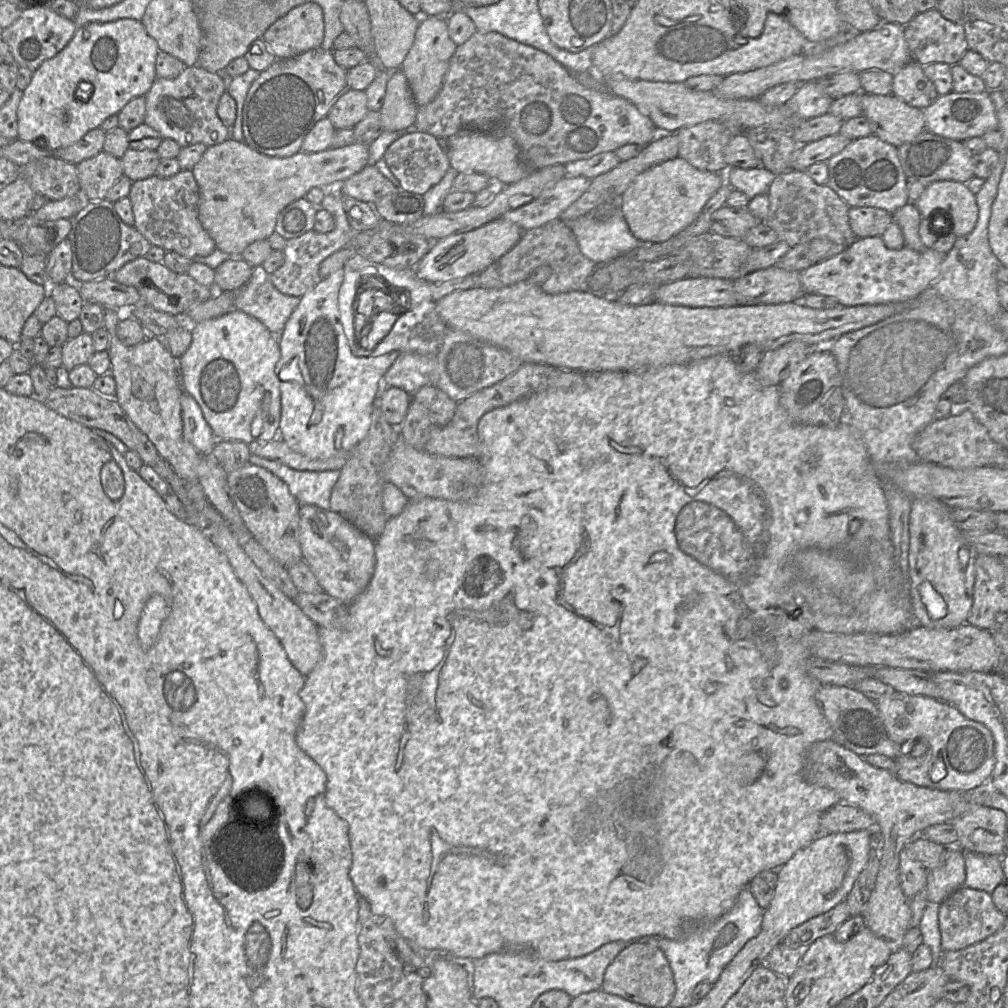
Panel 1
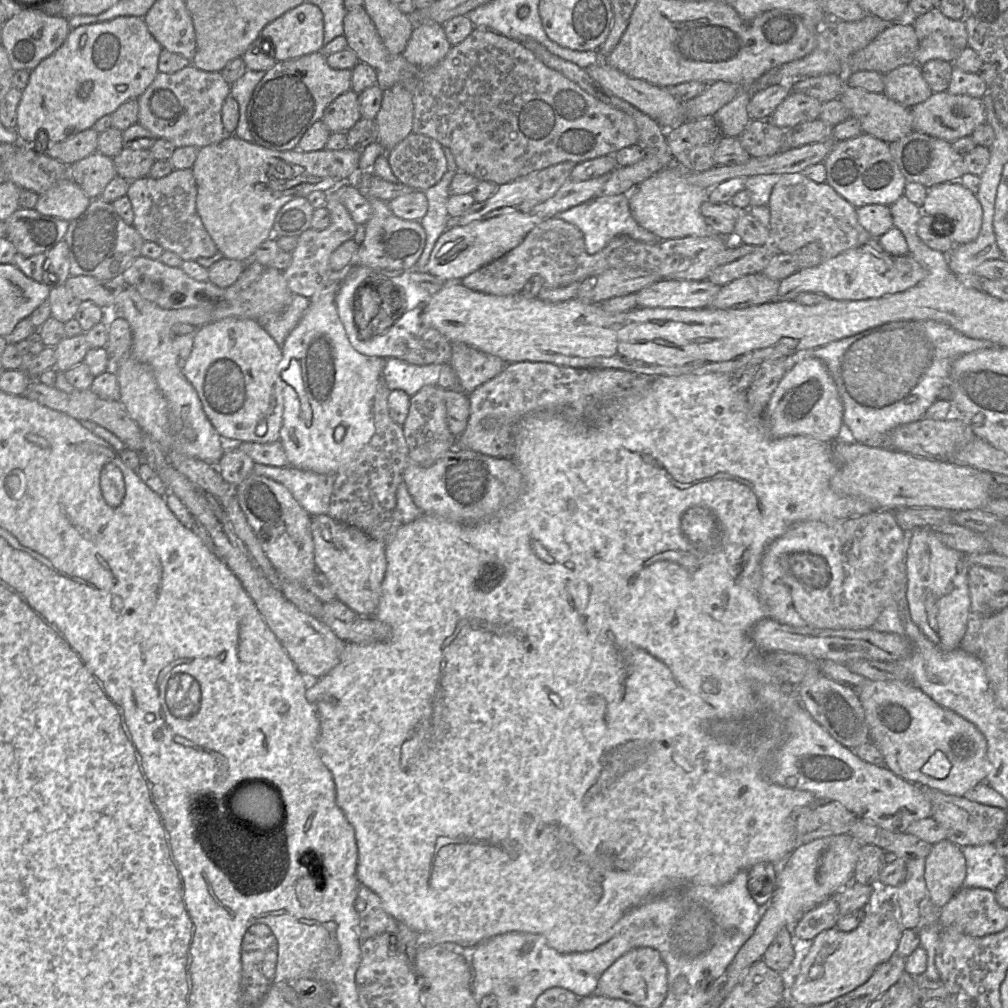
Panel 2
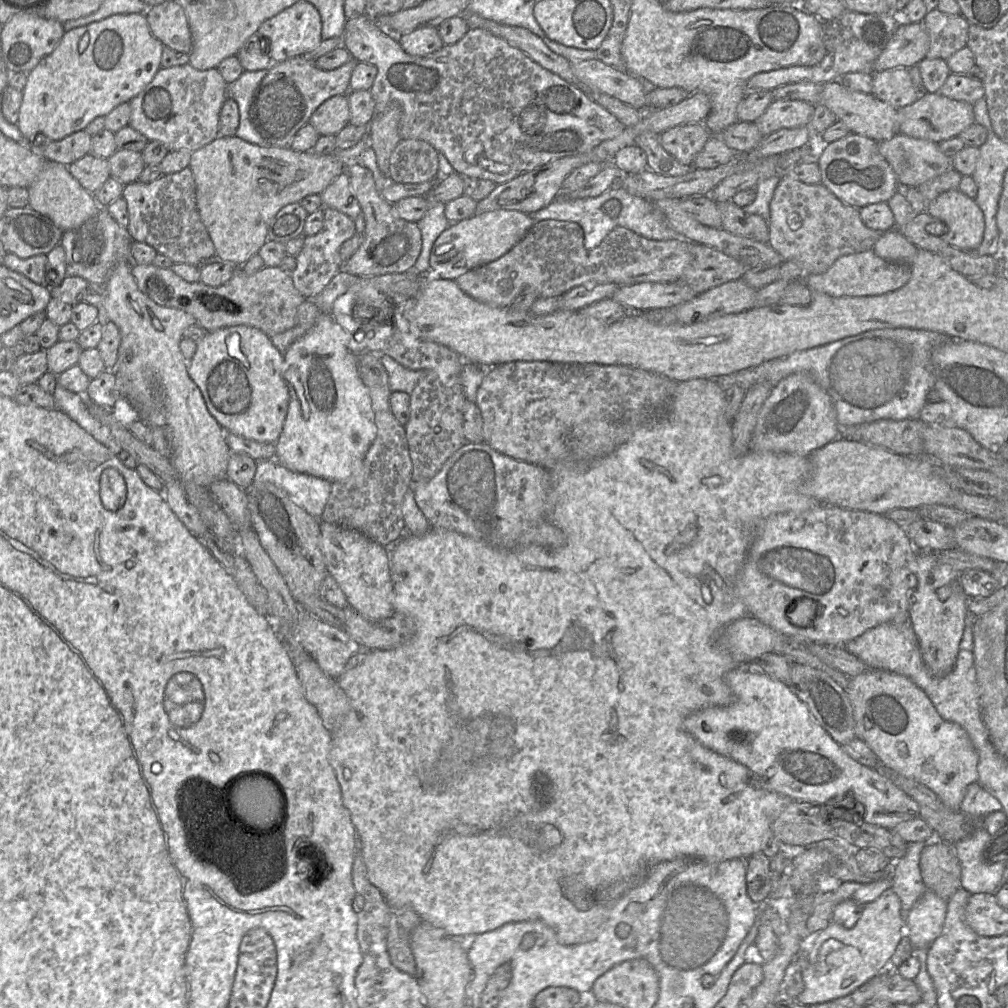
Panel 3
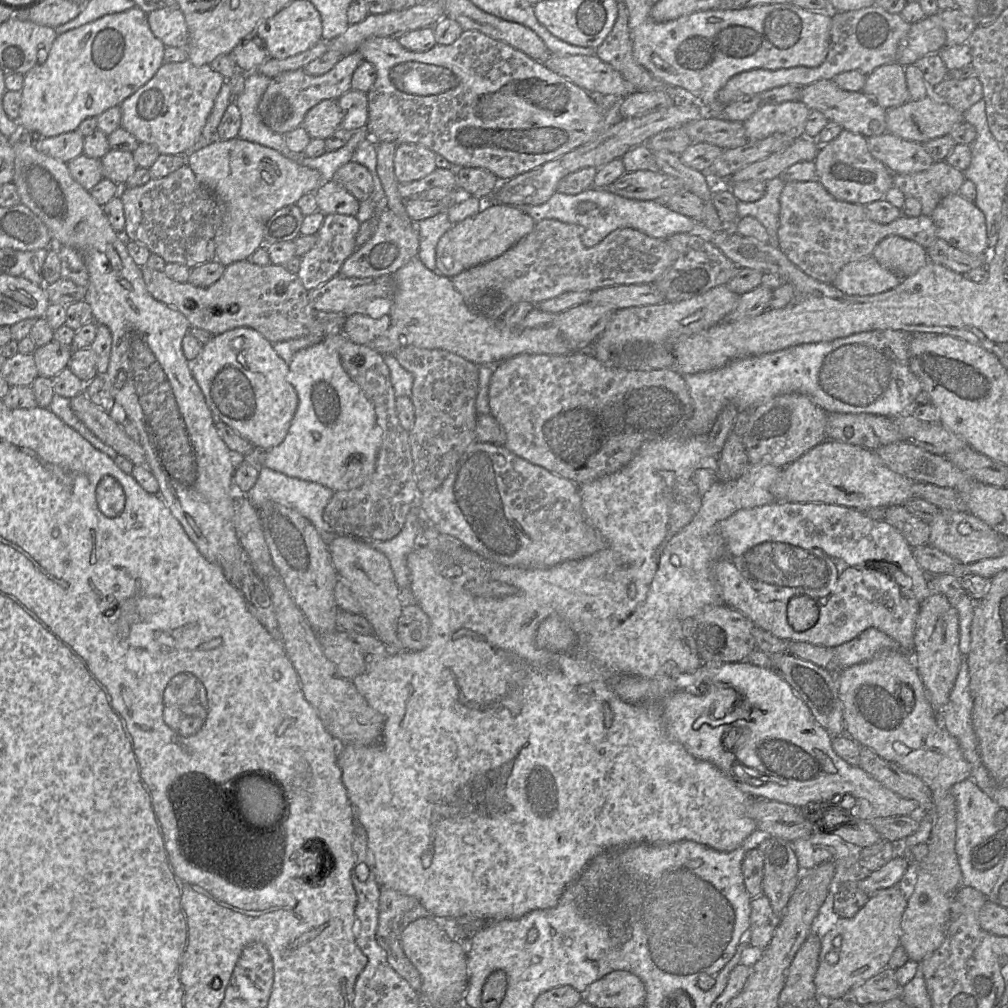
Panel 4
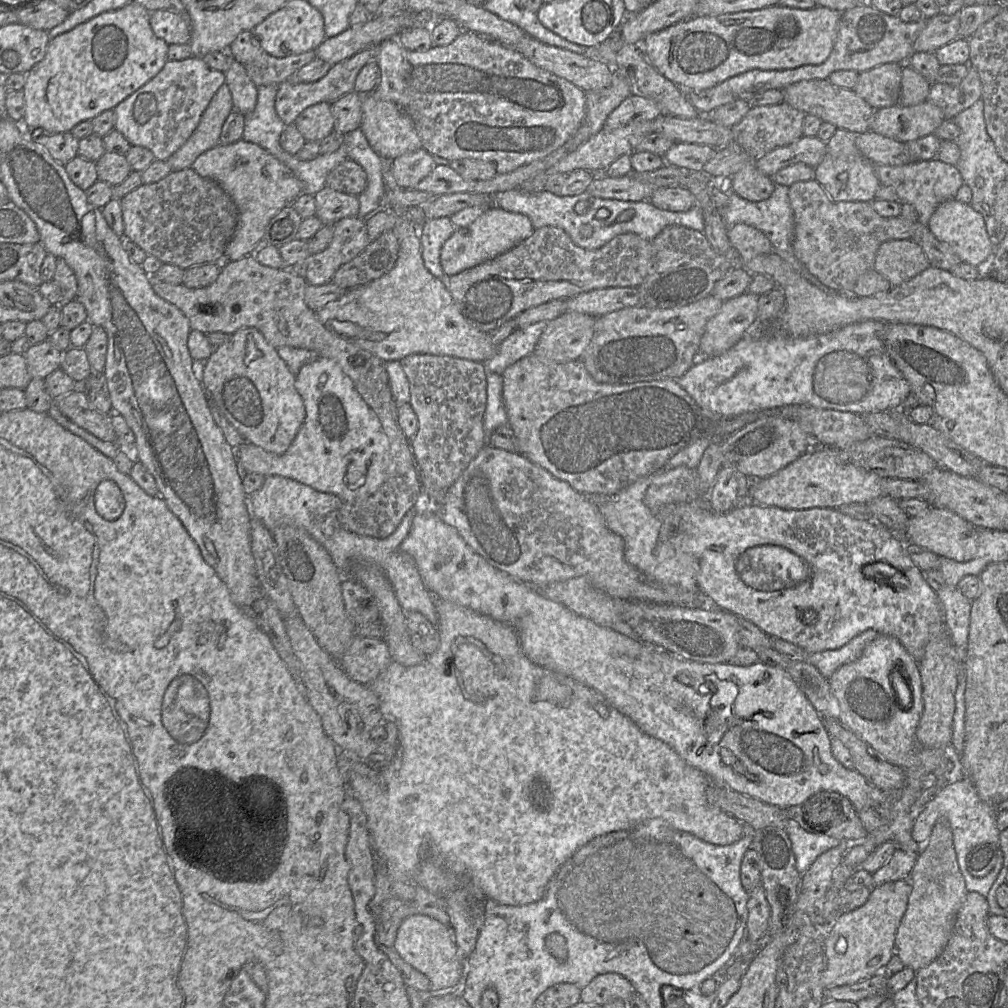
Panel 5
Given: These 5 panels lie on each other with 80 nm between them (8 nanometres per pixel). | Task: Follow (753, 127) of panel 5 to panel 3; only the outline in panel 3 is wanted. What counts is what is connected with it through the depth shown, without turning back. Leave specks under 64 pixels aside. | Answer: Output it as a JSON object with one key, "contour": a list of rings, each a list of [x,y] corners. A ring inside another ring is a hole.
{"contour":[[[773,100],[754,122],[763,136],[782,128],[808,126],[815,105],[802,100]]]}

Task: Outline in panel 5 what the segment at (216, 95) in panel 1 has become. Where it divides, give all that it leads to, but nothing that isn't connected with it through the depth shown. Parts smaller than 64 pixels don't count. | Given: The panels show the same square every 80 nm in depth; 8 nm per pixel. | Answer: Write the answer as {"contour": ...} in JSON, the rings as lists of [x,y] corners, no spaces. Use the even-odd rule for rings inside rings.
{"contour":[[[202,58],[167,61],[162,70],[145,85],[136,90],[113,110],[116,116],[115,128],[132,146],[149,149],[155,159],[166,161],[192,135],[200,118],[218,89],[225,83],[225,72],[211,69]]]}

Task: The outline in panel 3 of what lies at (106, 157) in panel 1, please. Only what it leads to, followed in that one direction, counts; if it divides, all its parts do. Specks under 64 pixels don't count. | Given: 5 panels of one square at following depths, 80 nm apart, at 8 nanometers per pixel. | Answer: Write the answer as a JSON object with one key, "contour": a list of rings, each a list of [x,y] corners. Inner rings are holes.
{"contour":[[[86,154],[71,163],[68,169],[81,186],[92,194],[95,194],[111,176],[108,159],[92,154]]]}

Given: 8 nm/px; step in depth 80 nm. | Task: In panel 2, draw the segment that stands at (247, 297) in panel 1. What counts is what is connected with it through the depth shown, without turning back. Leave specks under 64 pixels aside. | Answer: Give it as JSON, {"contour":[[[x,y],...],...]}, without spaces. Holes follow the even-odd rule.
{"contour":[[[293,295],[291,304],[280,314],[266,314],[256,321],[282,347],[286,338],[301,320],[309,304],[309,298],[302,295]]]}

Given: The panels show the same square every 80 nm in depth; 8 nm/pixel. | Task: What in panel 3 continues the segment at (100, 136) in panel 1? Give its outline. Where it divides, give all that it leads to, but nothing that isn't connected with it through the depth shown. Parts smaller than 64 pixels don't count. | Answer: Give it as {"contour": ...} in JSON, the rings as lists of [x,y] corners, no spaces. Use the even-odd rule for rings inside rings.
{"contour":[[[85,130],[77,131],[65,138],[50,142],[44,149],[34,152],[46,160],[63,165],[70,165],[89,154],[91,150],[91,135]]]}

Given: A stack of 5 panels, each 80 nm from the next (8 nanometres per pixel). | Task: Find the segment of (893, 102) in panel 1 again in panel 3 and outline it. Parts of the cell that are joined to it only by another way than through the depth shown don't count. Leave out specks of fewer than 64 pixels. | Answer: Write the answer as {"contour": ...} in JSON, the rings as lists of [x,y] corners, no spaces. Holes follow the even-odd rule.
{"contour":[[[840,80],[823,84],[819,103],[831,110],[852,133],[860,134],[877,142],[887,140],[899,133],[897,109],[873,94],[851,90]]]}

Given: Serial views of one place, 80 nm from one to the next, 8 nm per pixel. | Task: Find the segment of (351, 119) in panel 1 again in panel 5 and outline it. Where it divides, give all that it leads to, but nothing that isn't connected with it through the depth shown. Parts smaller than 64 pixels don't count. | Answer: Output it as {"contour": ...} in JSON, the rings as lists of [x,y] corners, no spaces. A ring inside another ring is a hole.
{"contour":[[[321,102],[306,108],[296,118],[294,125],[306,141],[320,142],[334,131],[331,104]]]}

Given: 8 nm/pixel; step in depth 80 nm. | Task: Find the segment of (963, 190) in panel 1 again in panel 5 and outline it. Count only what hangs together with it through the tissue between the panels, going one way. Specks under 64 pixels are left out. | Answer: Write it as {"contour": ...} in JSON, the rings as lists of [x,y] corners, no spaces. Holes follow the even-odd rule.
{"contour":[[[955,198],[944,201],[931,215],[927,227],[937,240],[951,247],[961,263],[978,268],[985,268],[989,264],[994,252],[994,243],[987,233],[982,215],[969,204],[962,203]]]}

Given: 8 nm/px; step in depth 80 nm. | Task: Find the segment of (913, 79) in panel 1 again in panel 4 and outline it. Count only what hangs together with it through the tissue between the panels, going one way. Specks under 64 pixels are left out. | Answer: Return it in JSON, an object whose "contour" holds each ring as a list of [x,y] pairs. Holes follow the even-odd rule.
{"contour":[[[895,62],[878,67],[867,75],[862,92],[886,110],[908,102],[905,67]]]}

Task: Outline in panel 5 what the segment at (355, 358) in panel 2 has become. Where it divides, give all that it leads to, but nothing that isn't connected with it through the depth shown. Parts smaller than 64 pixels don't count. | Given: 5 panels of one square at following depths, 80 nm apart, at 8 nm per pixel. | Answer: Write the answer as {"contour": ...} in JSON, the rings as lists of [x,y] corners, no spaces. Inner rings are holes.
{"contour":[[[318,357],[313,362],[305,364],[301,367],[299,372],[296,374],[295,388],[303,399],[306,410],[306,417],[303,425],[299,429],[290,447],[285,453],[278,455],[268,452],[255,444],[244,441],[238,448],[235,449],[238,464],[243,474],[256,473],[263,476],[283,476],[308,485],[317,491],[334,494],[343,502],[354,502],[357,499],[366,498],[374,494],[381,487],[386,478],[386,473],[390,464],[390,443],[388,436],[384,432],[382,425],[378,420],[377,415],[363,400],[361,395],[356,390],[351,379],[342,371],[341,367],[337,364],[336,361],[324,357]]]}

